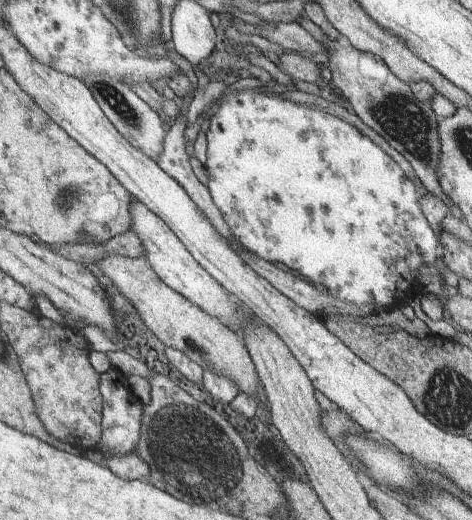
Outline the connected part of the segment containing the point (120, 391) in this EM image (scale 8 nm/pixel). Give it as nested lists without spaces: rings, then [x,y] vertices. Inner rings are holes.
[[[111,367],[103,375],[103,397],[102,397],[102,440],[98,447],[99,451],[104,455],[104,451],[108,453],[126,454],[133,452],[140,440],[140,429],[142,426],[142,404],[140,399],[133,395],[132,391],[127,389],[127,379],[121,375],[121,370]]]

